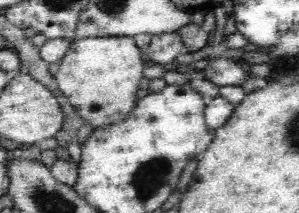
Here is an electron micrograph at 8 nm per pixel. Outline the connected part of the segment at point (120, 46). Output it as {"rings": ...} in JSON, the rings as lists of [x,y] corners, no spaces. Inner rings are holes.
{"rings":[[[132,36],[76,38],[70,42],[70,47],[64,56],[54,78],[64,95],[64,102],[69,102],[85,123],[91,123],[93,128],[97,128],[123,116],[134,105],[144,66],[140,62],[140,48],[135,44]]]}

